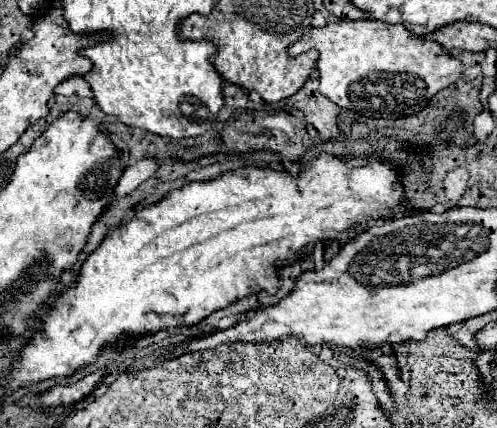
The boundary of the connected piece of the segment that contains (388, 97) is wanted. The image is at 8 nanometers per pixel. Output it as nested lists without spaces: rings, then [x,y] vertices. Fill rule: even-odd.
[[[337,20],[329,22],[321,28],[311,28],[303,38],[299,38],[291,48],[287,48],[289,56],[297,56],[315,48],[319,52],[319,88],[325,98],[335,102],[337,106],[351,110],[361,116],[371,118],[403,118],[411,116],[427,106],[427,102],[449,84],[457,82],[463,72],[463,64],[453,58],[451,54],[445,54],[443,48],[425,36],[415,36],[407,32],[401,24],[387,24],[377,20]]]

